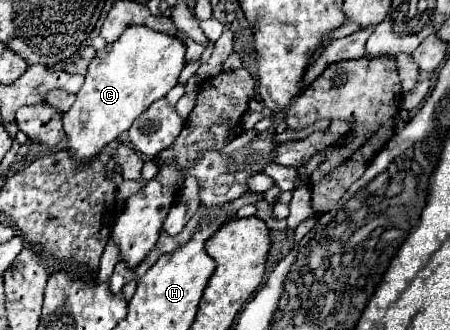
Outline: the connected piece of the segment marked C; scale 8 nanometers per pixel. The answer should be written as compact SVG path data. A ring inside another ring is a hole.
M144 25L128 27L118 41L108 43L88 65L86 81L76 95L76 103L62 115L68 151L76 161L96 157L110 141L130 129L132 121L154 101L162 99L186 67L186 45L162 31Z

